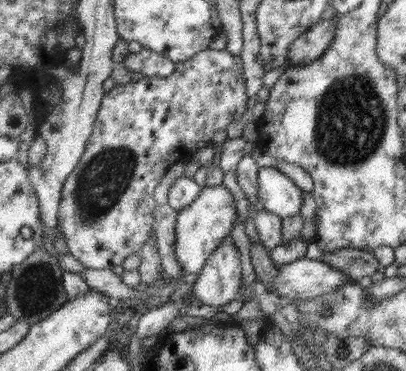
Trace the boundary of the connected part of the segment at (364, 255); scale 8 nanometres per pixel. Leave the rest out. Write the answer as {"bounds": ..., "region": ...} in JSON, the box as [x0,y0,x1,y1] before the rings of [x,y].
{"bounds":[321,248,381,282],"region":[[[353,248],[338,249],[323,254],[321,260],[342,271],[351,282],[357,282],[362,276],[372,276],[381,270],[372,251],[354,250]]]}

